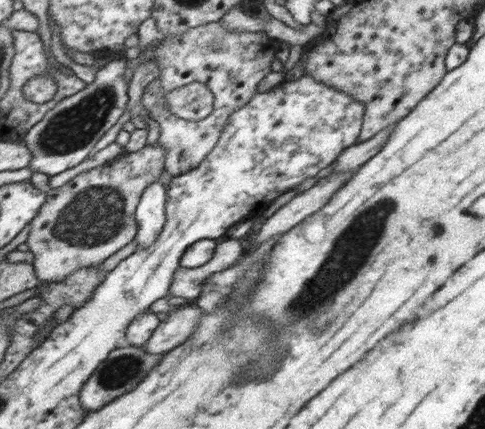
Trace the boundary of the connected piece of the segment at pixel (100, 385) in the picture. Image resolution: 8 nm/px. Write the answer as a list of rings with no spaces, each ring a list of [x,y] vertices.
[[[129,345],[113,349],[108,353],[108,357],[90,374],[88,380],[82,385],[80,394],[78,394],[80,407],[86,411],[96,411],[104,408],[104,406],[112,402],[112,400],[128,394],[128,391],[136,388],[136,386],[142,382],[144,376],[161,361],[162,356],[163,353],[148,353],[143,346]]]

